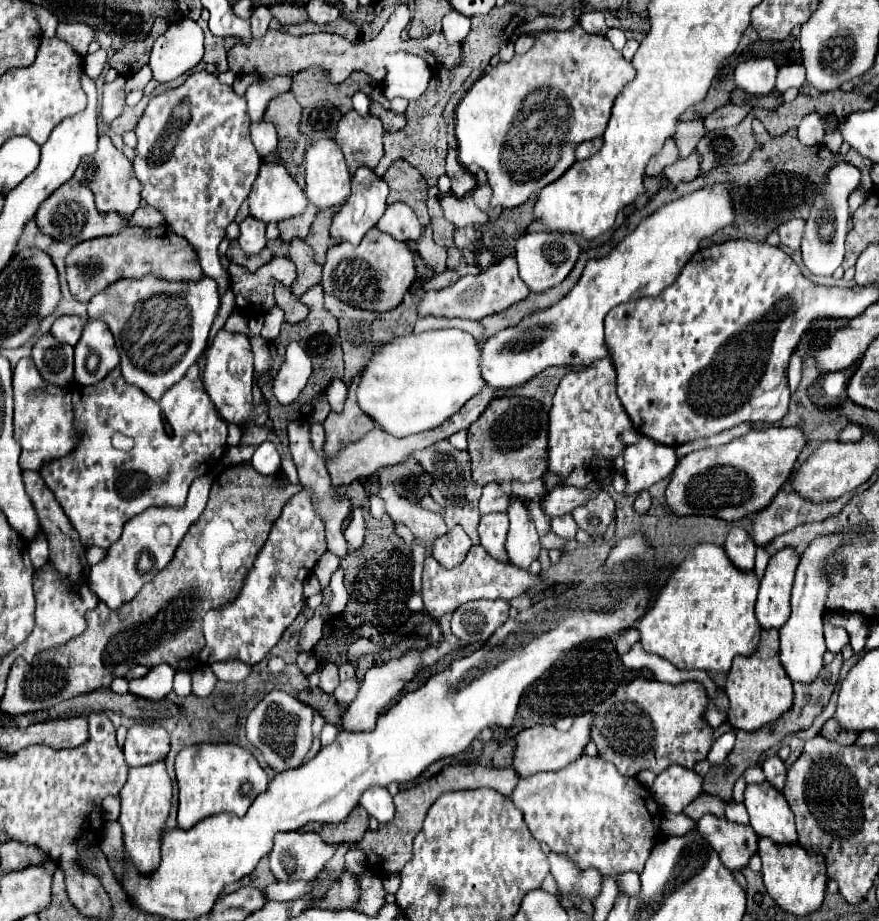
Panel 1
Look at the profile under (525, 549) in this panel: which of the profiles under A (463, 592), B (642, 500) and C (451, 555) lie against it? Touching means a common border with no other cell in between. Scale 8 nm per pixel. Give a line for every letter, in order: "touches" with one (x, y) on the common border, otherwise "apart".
A: touches (518, 566)
B: apart
C: apart

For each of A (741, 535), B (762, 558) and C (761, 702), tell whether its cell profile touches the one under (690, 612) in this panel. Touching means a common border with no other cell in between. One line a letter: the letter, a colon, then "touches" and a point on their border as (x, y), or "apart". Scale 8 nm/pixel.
A: touches (732, 561)
B: touches (756, 574)
C: touches (745, 656)

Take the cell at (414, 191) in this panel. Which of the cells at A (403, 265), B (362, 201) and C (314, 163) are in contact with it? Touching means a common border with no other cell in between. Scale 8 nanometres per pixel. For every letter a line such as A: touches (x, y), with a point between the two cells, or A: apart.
A: apart
B: touches (387, 190)
C: apart

